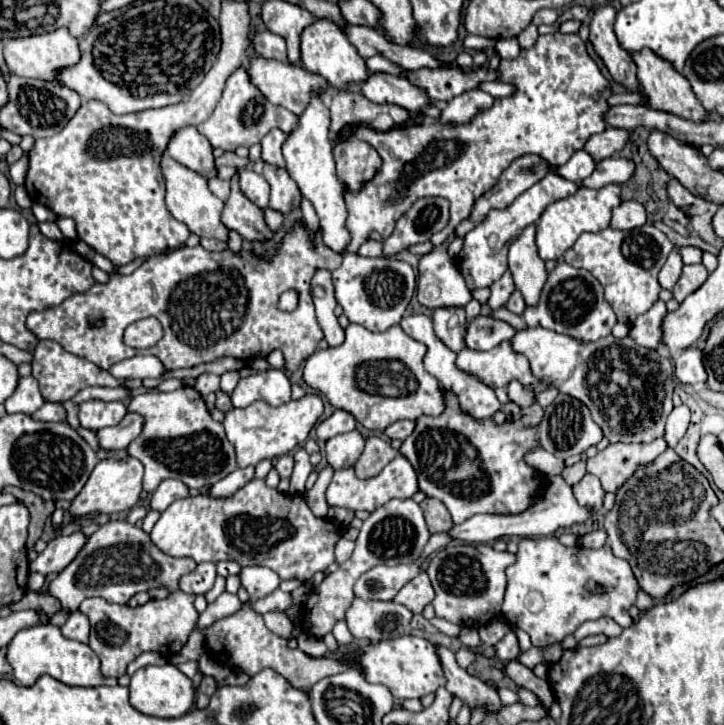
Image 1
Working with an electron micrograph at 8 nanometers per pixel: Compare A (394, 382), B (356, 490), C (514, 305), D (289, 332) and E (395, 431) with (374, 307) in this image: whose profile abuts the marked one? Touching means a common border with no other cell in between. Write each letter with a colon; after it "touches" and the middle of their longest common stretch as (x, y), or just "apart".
A: touches (373, 330)
B: apart
C: apart
D: touches (340, 263)
E: apart

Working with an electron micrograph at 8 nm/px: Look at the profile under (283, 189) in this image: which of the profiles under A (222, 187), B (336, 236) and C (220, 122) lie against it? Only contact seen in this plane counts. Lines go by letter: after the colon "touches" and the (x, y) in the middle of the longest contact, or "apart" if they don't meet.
A: apart
B: touches (294, 181)
C: apart

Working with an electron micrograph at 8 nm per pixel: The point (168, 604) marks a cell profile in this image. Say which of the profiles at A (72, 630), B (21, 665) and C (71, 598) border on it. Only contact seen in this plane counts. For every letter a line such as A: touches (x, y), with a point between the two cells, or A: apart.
A: touches (89, 623)
B: touches (99, 663)
C: touches (102, 598)

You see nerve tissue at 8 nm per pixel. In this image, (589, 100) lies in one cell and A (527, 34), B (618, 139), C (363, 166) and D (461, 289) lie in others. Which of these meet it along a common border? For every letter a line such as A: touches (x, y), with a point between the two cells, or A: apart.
A: touches (532, 45)
B: touches (591, 136)
C: touches (376, 169)
D: touches (444, 241)

